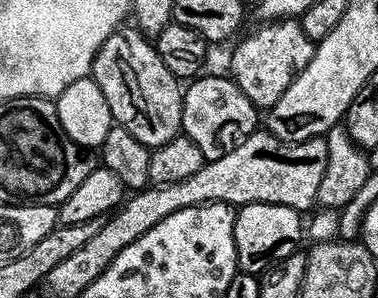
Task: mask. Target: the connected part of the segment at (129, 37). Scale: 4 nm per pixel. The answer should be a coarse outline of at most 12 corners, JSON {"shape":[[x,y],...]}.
{"shape":[[122,26],[91,77],[112,123],[152,150],[182,135],[182,81]]}

